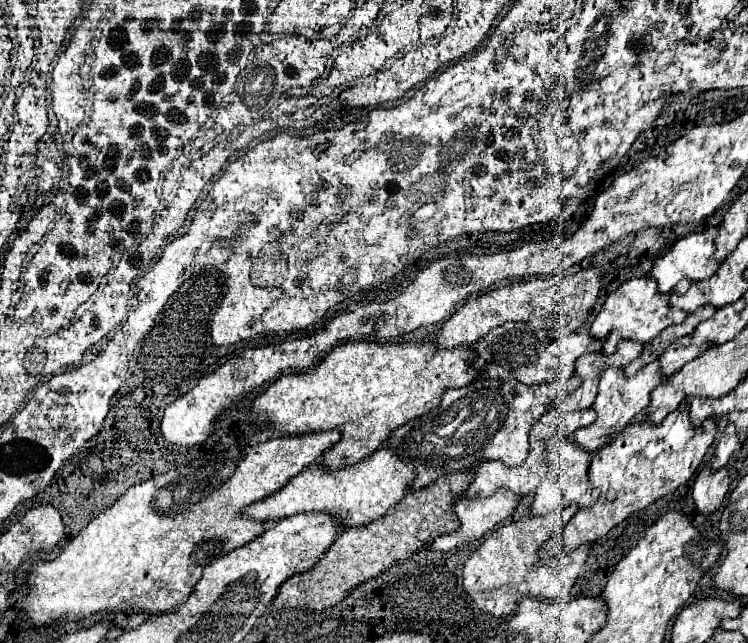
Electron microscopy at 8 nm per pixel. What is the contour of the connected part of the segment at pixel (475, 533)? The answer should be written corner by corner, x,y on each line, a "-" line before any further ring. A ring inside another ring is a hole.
505,489
485,499
473,501
463,499
461,503
455,503
453,513
459,519
459,529
447,537
439,537
433,543
423,545
423,551
453,551
459,545
481,539
495,525
505,521
513,513
517,503
519,497
515,497
511,491

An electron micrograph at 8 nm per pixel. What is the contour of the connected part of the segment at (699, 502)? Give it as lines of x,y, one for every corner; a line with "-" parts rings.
703,467
693,483
693,501
697,507
697,513
713,513
721,507
723,497
729,487
729,475
727,469
721,467
719,471
713,471
711,467

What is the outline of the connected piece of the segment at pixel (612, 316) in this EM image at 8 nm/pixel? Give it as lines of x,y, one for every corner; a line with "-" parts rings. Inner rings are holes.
649,277
631,279
623,285
619,285
617,291
607,295
601,311
597,313
597,317
589,325
589,335
605,341
605,345
601,347
601,353
609,355
609,353
615,351
617,341
631,339
635,343
649,343
665,327
669,327
673,323
681,323
685,319
685,315
687,313
669,307
669,295
657,293
657,285
653,283
653,279
649,279
-
613,339
615,339
615,343
607,345
607,341
613,341

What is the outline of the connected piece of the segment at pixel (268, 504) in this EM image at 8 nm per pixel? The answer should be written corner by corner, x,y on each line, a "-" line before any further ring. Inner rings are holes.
377,449
367,459
335,473
323,473
319,467
307,467
285,483
277,493
245,507
241,515
255,521
277,521
307,511
327,511
341,527
363,527
383,517
413,481
413,465
399,461
389,449

